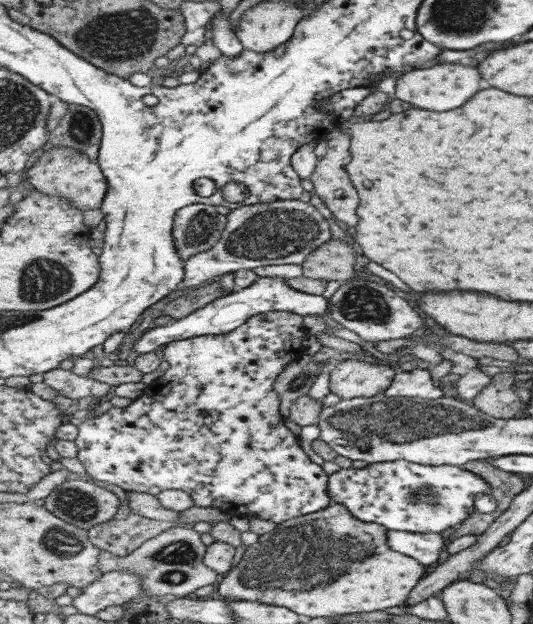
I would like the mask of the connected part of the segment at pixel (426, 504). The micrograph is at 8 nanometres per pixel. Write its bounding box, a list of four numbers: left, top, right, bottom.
[329,460,491,533]

